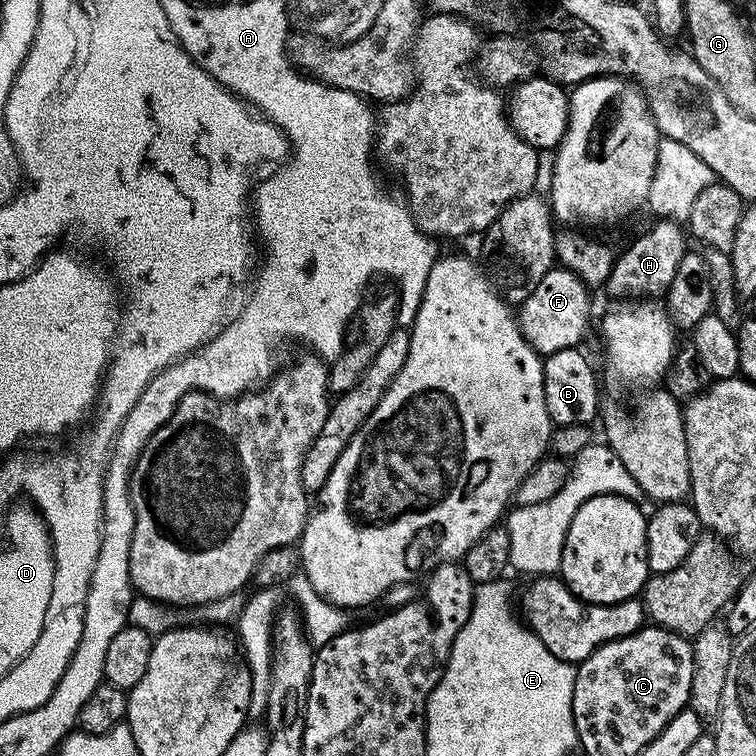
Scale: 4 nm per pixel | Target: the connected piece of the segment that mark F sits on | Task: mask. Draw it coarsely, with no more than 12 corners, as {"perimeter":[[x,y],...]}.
{"perimeter":[[554,266],[518,305],[520,333],[541,357],[580,348],[588,285]]}

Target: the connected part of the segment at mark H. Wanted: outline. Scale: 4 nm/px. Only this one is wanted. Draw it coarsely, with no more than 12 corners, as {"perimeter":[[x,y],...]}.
{"perimeter":[[653,224],[612,263],[612,298],[660,298],[690,244]]}

